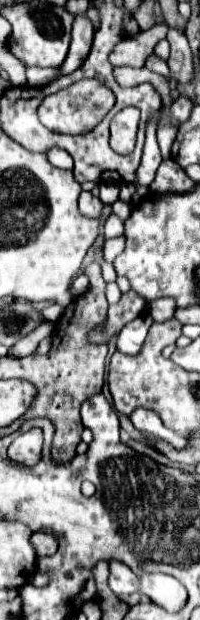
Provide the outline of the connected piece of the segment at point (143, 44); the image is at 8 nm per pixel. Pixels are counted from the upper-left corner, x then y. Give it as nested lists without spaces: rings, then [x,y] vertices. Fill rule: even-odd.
[[[161,22],[147,32],[126,36],[125,40],[115,46],[109,55],[109,61],[113,66],[144,67],[145,58],[153,52],[155,44],[167,36],[167,30],[169,30],[169,26],[165,22]]]

